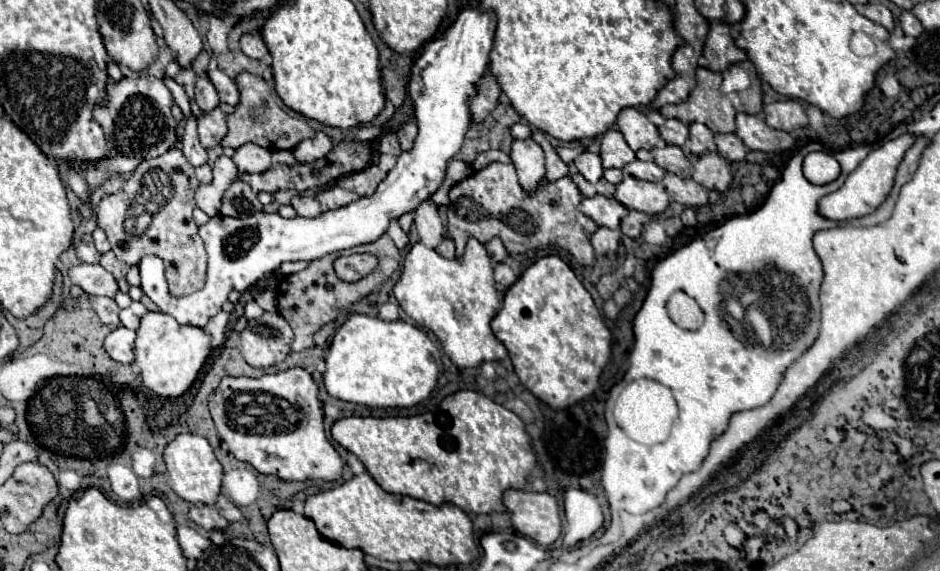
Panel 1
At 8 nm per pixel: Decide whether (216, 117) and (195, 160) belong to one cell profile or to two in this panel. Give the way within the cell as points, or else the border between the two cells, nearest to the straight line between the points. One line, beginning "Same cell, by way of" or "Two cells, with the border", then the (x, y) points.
Two cells, with the border (198, 120), (198, 136), (201, 145), (203, 145), (203, 147), (205, 147), (205, 149), (207, 150)

